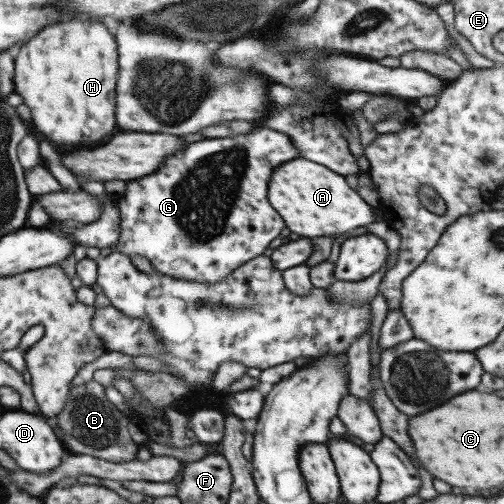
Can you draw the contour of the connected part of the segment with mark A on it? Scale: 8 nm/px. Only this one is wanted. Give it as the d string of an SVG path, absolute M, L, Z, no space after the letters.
M303 158L289 160L271 172L267 182L267 200L291 232L307 238L333 236L359 226L382 222L382 219L375 217L372 207L345 184L343 176Z

